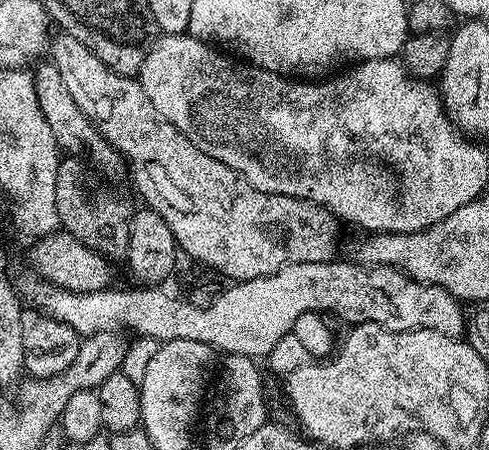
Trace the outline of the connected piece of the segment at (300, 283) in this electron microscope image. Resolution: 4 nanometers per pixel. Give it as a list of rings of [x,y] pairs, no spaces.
[[[350,259],[321,263],[293,263],[281,267],[268,277],[228,284],[206,309],[195,307],[188,299],[178,301],[177,298],[162,293],[164,290],[159,287],[134,287],[135,289],[112,287],[104,289],[102,293],[74,293],[58,289],[56,285],[48,285],[42,279],[35,279],[32,282],[31,297],[35,300],[32,301],[34,308],[65,323],[77,335],[91,337],[95,333],[126,331],[128,334],[136,333],[136,338],[160,343],[173,339],[197,339],[197,343],[205,343],[212,351],[218,351],[220,354],[236,353],[256,359],[266,358],[267,354],[273,351],[277,339],[292,332],[297,317],[303,312],[322,315],[332,313],[343,321],[351,321],[352,326],[373,323],[391,333],[428,329],[441,331],[441,335],[458,338],[462,338],[465,333],[464,306],[459,298],[454,297],[449,291],[436,285],[423,285],[419,281],[414,281],[400,269],[391,269],[387,265],[357,265]]]

